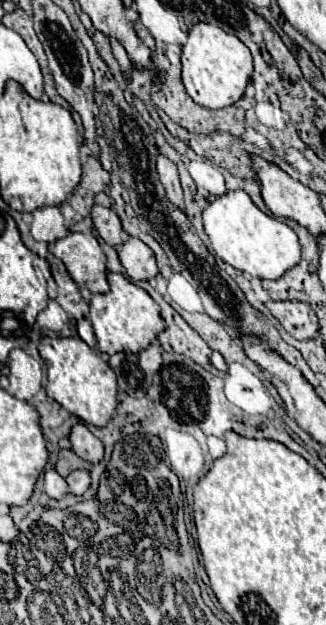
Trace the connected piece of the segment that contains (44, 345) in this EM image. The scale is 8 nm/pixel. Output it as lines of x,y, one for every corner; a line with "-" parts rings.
42,336
38,344
38,352
48,370
46,392
52,400
56,400
70,414
78,416
86,424
106,426
110,416
118,404
118,386
114,378
114,370
110,370
108,362
104,362
96,350
92,350
80,338
50,338

